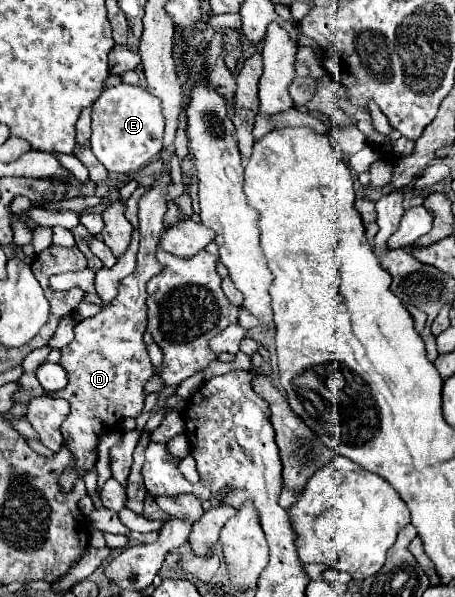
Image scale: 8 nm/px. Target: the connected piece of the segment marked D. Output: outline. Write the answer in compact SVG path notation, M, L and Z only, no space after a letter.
M169 175L159 179L153 189L141 197L139 201L139 253L135 271L119 283L119 291L111 303L103 305L95 317L83 319L75 325L73 341L61 349L59 365L67 369L69 385L63 391L53 393L53 399L65 399L71 405L71 413L63 421L63 447L71 447L71 451L79 457L79 463L71 465L61 473L59 487L63 491L71 491L73 483L81 479L89 469L97 463L97 443L99 437L107 431L113 431L117 423L125 417L137 417L143 409L145 381L155 373L147 355L147 347L143 343L143 333L147 327L147 291L145 285L151 277L161 273L161 265L155 259L159 249L159 239L163 231L163 215L167 211L167 201L163 199L163 189L169 183Z

